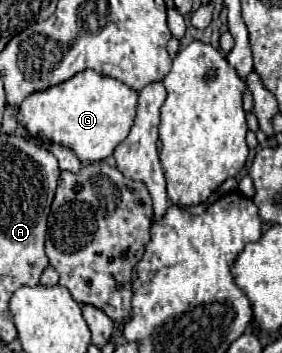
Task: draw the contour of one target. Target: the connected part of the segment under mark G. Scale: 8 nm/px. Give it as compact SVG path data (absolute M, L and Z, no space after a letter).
M84 70L62 84L32 92L18 106L16 120L36 142L70 148L78 160L86 164L112 156L114 148L130 132L136 116L136 104L138 94L120 80L106 78L94 70Z

